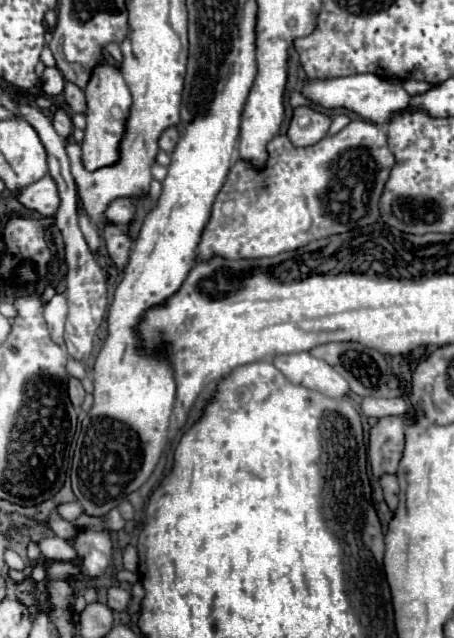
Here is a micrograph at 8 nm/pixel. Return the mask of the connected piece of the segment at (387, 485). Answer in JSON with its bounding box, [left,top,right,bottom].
[379,474,399,510]

